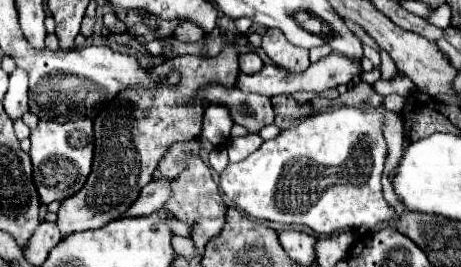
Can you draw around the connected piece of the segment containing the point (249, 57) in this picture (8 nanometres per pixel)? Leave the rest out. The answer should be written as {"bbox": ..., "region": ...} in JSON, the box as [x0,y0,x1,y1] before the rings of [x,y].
{"bbox":[239,51,263,73],"region":[[[249,51],[245,55],[239,55],[239,69],[241,69],[241,73],[255,73],[261,67],[263,67],[263,59],[257,53]]]}

